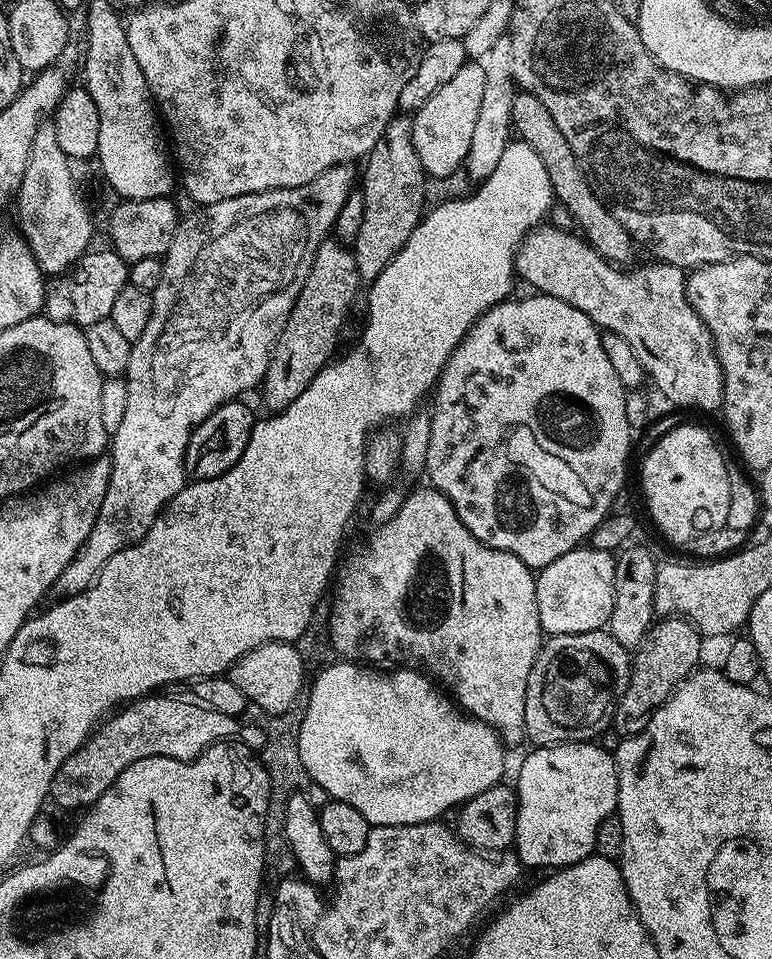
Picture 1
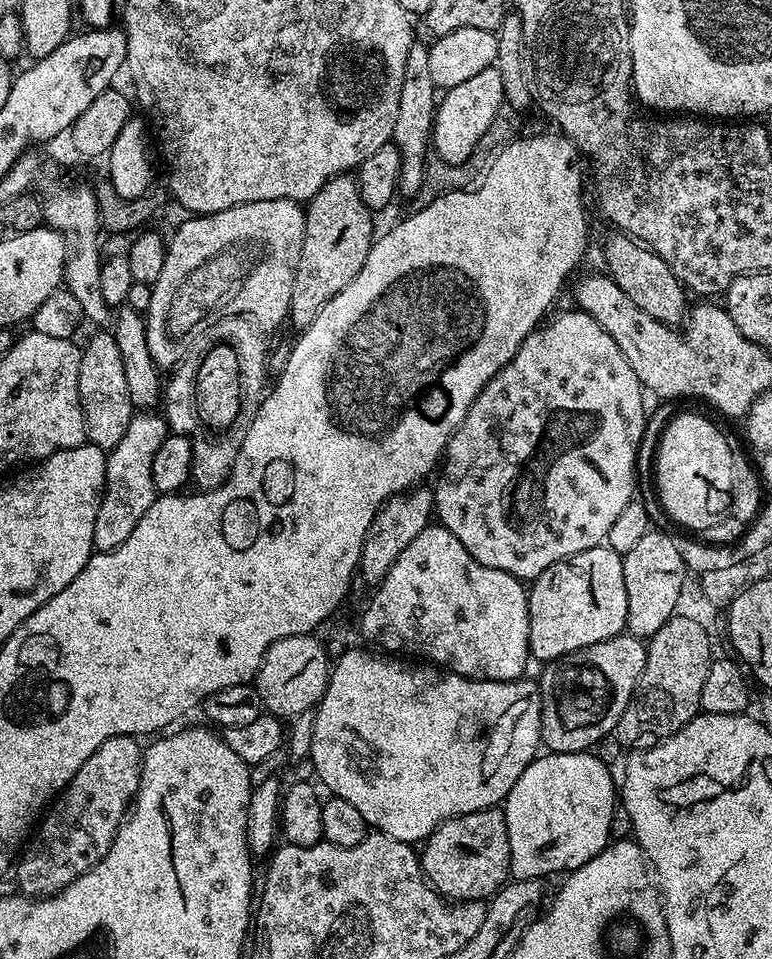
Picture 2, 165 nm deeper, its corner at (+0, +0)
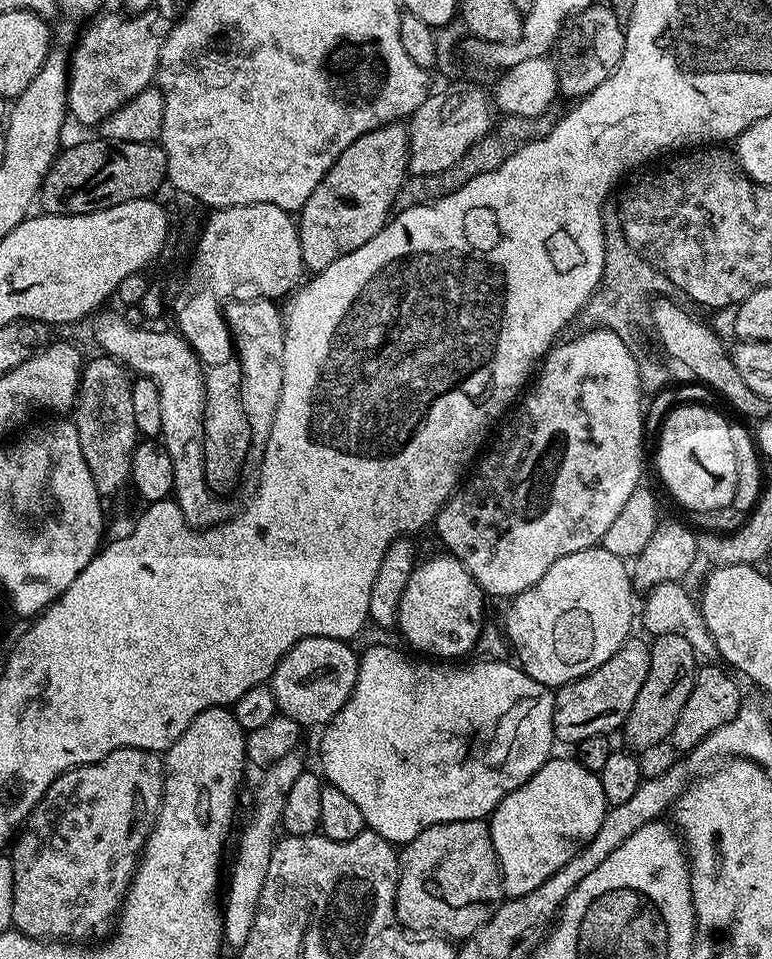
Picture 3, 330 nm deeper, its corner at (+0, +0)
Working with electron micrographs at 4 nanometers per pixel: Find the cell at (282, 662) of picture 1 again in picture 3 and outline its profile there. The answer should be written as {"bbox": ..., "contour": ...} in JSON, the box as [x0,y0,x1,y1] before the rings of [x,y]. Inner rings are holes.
{"bbox":[270,636,360,726],"contour":[[[321,636],[298,641],[272,672],[270,687],[279,715],[294,718],[302,726],[329,724],[346,706],[358,678],[360,657],[352,647],[351,643]]]}

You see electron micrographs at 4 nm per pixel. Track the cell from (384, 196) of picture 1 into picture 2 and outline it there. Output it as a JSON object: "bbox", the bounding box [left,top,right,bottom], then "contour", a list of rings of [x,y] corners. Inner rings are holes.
{"bbox":[391,42,438,197],"contour":[[[414,42],[406,50],[406,70],[402,73],[402,94],[398,98],[398,118],[394,118],[391,143],[400,151],[399,195],[415,197],[424,181],[424,165],[430,156],[432,127],[436,117],[438,89],[430,75],[430,47]]]}

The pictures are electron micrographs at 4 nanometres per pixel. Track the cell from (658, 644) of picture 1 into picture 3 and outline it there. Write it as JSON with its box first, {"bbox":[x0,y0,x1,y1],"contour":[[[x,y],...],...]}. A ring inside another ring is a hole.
{"bbox":[622,634,698,750],"contour":[[[666,634],[655,637],[650,644],[650,674],[646,674],[646,682],[642,682],[642,690],[638,690],[638,698],[634,698],[634,706],[630,714],[624,719],[622,735],[632,750],[636,748],[656,748],[667,741],[674,730],[674,722],[678,722],[678,714],[682,714],[682,706],[686,706],[686,698],[690,698],[690,690],[694,690],[694,678],[698,667],[698,657],[686,642],[686,638],[678,638],[678,634]]]}

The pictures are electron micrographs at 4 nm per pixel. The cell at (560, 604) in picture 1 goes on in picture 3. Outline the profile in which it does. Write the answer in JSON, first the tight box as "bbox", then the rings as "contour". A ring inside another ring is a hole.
{"bbox":[504,546,634,690],"contour":[[[597,546],[566,554],[566,558],[558,558],[554,566],[550,566],[550,570],[546,570],[546,574],[534,582],[534,586],[511,597],[509,604],[512,605],[508,608],[504,628],[516,651],[515,659],[519,668],[534,678],[534,682],[542,682],[553,690],[590,674],[619,650],[633,631],[632,595],[634,589],[629,565],[610,554],[610,550]]]}

